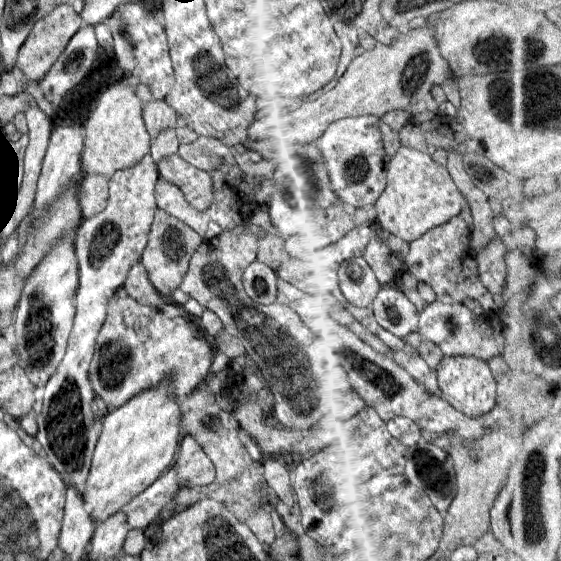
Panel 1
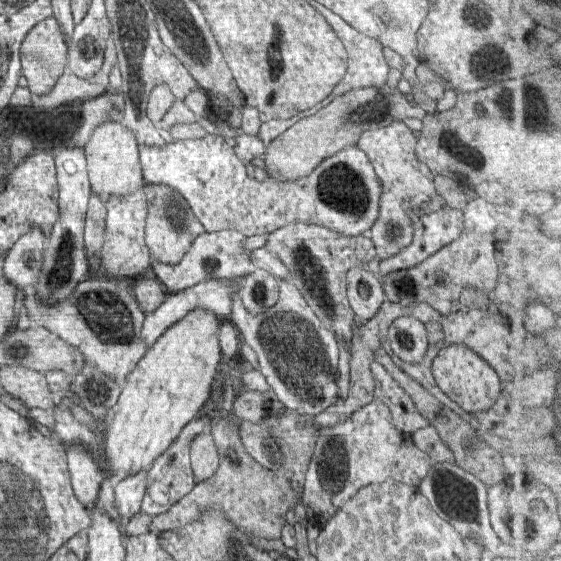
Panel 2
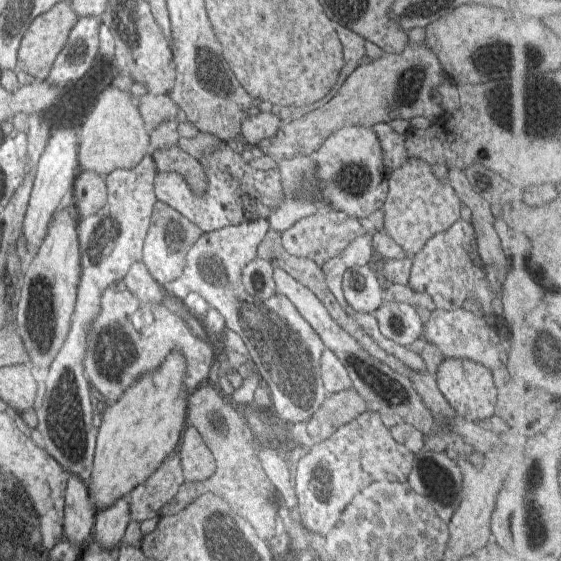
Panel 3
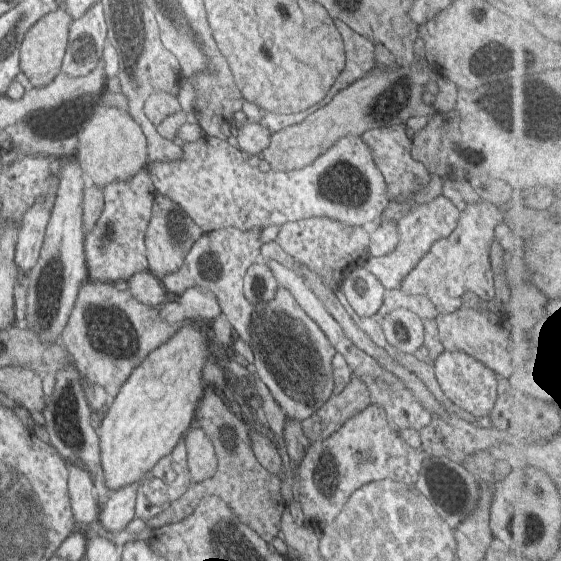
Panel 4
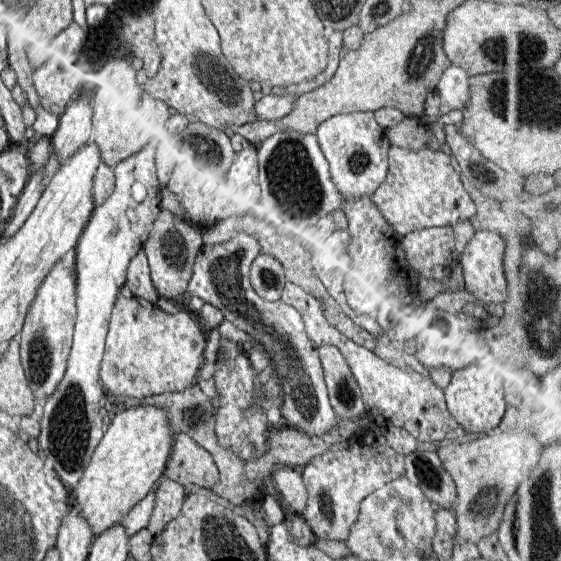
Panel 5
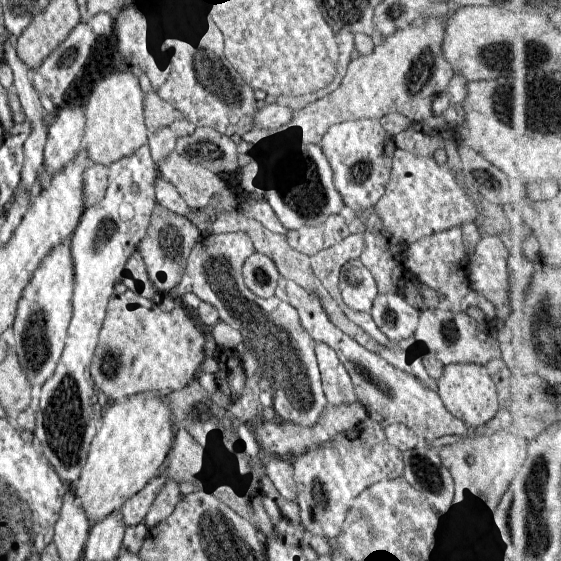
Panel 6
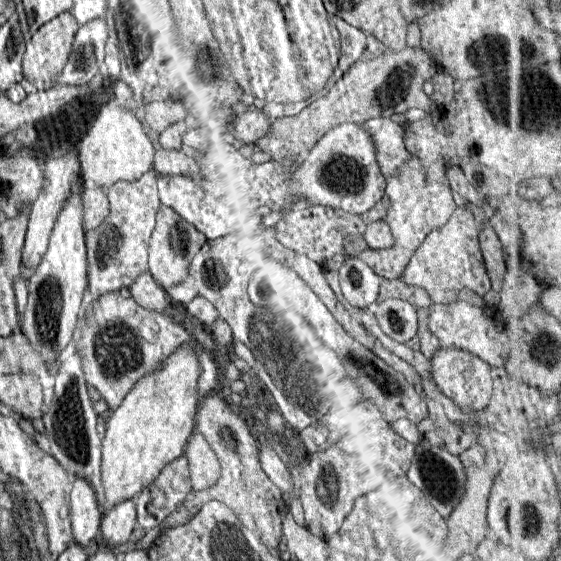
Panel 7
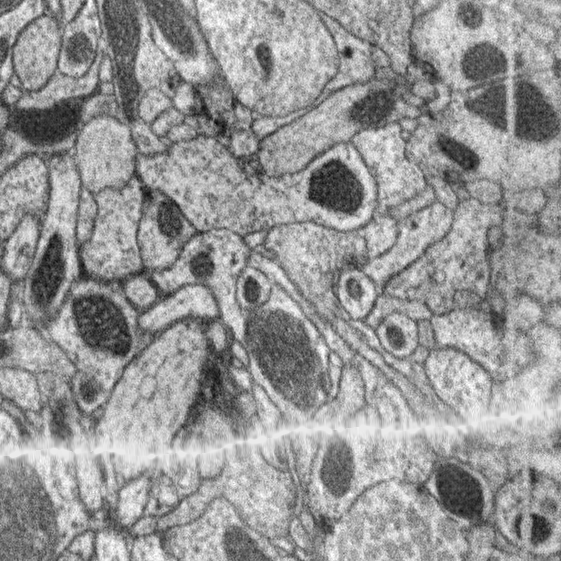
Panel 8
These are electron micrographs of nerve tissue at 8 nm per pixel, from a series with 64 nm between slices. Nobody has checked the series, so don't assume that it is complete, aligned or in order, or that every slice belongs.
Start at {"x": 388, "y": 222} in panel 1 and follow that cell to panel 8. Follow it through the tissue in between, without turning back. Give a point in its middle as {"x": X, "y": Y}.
{"x": 429, "y": 226}

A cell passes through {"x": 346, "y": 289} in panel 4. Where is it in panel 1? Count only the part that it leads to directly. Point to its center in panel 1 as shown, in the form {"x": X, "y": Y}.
{"x": 359, "y": 285}

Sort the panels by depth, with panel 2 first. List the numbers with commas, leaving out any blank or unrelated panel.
2, 8, 4, 7, 3, 1, 6, 5

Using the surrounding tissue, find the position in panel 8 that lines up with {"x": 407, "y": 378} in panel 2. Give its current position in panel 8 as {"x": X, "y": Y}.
{"x": 400, "y": 379}

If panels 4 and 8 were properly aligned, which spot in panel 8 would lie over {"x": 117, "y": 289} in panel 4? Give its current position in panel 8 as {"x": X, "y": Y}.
{"x": 110, "y": 289}

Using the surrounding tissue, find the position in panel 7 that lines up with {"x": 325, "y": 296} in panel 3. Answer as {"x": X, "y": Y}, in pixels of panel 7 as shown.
{"x": 321, "y": 289}

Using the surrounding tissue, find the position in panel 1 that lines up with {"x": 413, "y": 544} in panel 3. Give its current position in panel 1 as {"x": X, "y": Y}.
{"x": 412, "y": 538}

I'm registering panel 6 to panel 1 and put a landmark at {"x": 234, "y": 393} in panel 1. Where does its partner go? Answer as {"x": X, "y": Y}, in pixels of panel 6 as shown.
{"x": 233, "y": 387}

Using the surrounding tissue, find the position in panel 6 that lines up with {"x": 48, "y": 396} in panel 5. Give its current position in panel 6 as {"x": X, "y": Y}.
{"x": 42, "y": 392}

